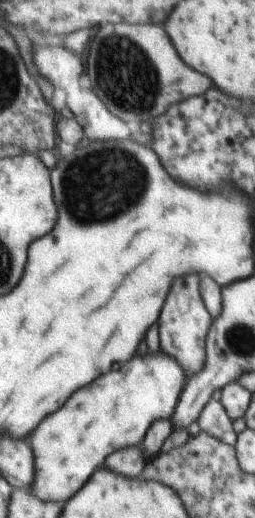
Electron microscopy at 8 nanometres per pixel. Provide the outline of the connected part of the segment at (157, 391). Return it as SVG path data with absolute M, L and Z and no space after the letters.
M158 353L148 357L136 357L130 363L124 363L122 369L110 371L88 387L76 391L76 395L68 399L64 409L48 415L48 419L44 419L40 427L36 427L36 431L30 435L30 445L36 457L36 475L31 485L31 494L43 502L70 502L86 486L96 469L104 467L110 453L142 444L150 425L156 419L172 419L187 381L188 377L179 361L174 361L164 353Z

